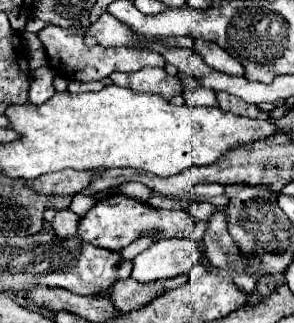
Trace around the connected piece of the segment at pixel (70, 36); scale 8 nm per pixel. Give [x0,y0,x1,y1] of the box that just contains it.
[38,25,164,81]

